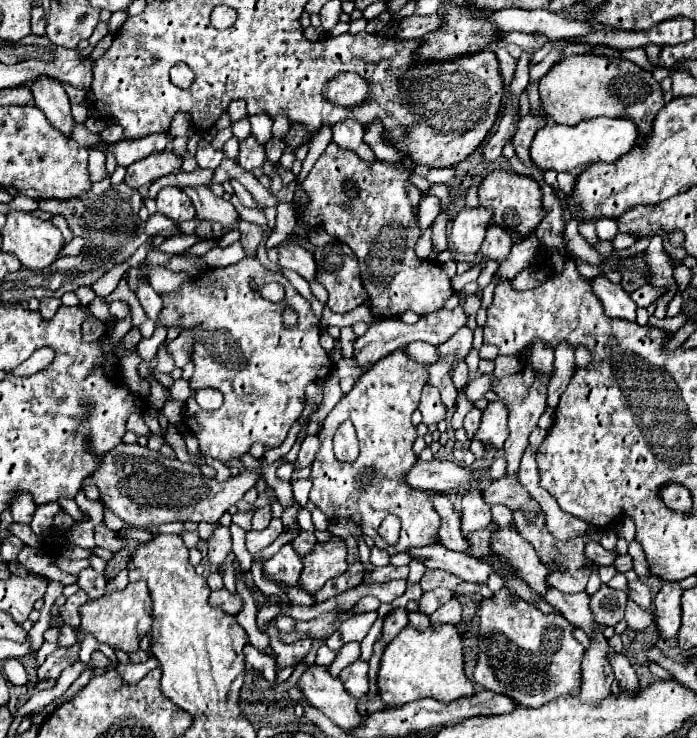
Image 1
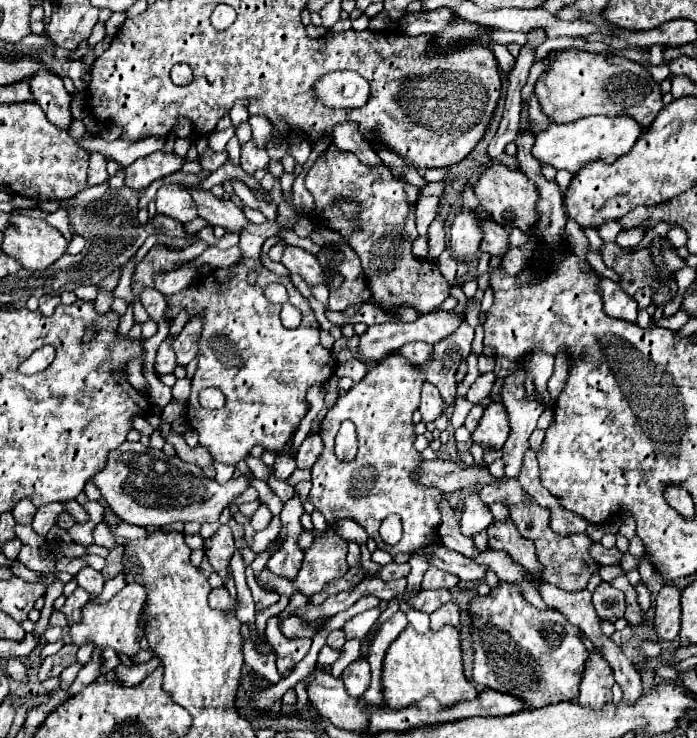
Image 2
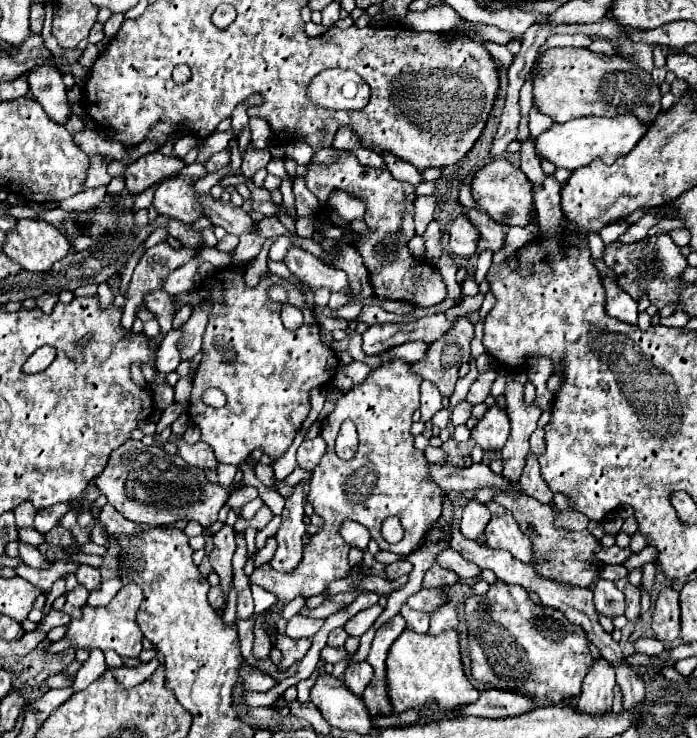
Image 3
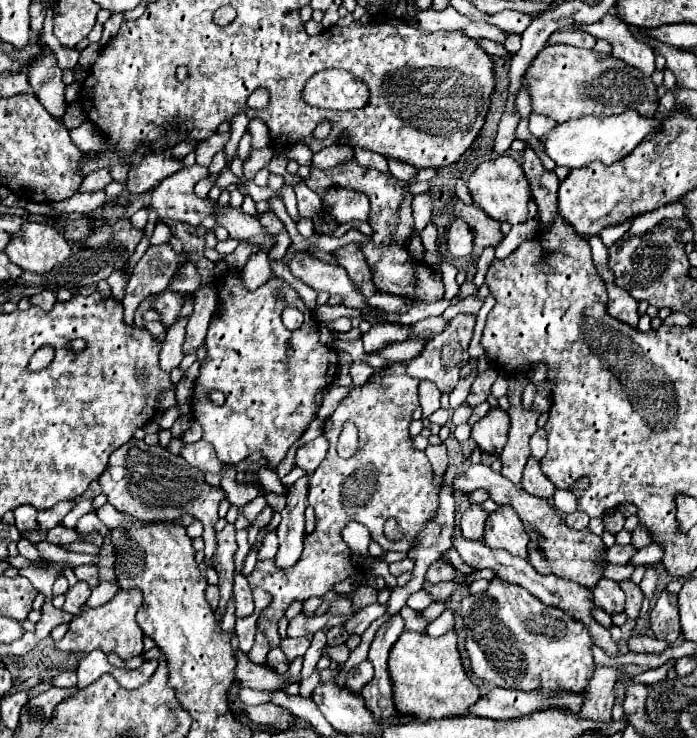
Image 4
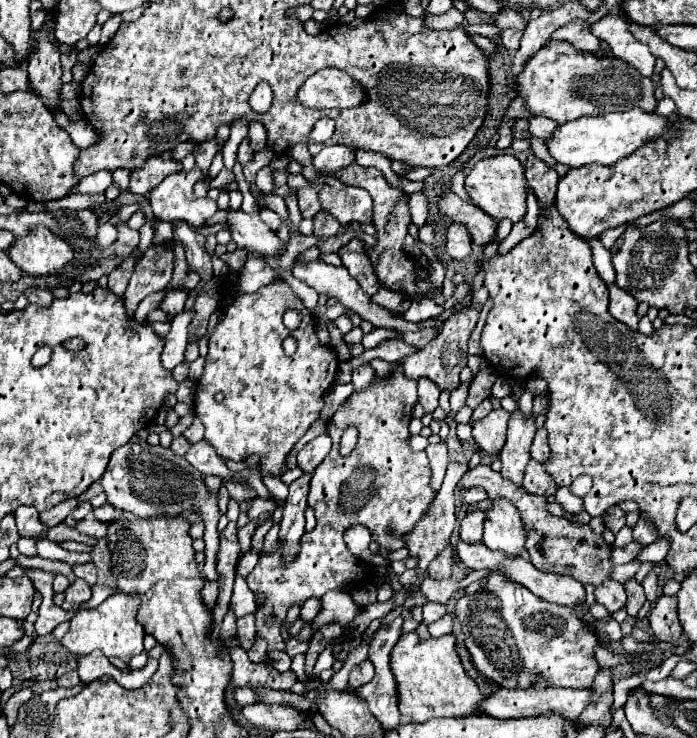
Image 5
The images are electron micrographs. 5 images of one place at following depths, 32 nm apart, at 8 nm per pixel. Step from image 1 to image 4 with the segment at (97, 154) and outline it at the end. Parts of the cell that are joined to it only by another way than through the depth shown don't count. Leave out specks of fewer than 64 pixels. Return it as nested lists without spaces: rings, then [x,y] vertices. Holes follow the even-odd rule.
[[[100,168],[100,170],[90,172],[90,174],[84,178],[84,182],[82,182],[82,188],[80,188],[80,190],[82,190],[82,192],[102,190],[102,188],[106,188],[110,182],[112,182],[110,172],[108,172],[106,168]]]

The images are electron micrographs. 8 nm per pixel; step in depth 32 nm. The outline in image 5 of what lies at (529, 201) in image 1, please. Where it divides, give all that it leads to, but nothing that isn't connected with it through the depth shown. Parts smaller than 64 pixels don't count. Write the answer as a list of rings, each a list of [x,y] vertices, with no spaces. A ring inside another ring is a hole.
[[[500,154],[500,156],[480,160],[470,170],[470,174],[466,176],[464,186],[466,186],[466,190],[468,190],[470,198],[472,198],[472,204],[482,208],[486,214],[490,214],[496,220],[508,218],[514,224],[514,222],[518,222],[518,220],[522,220],[526,216],[528,184],[524,180],[524,168],[510,154]]]

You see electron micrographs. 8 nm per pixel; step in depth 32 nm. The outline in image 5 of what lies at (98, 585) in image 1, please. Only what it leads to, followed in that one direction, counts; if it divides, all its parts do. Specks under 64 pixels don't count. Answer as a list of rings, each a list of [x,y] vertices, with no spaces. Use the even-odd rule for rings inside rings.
[[[88,562],[88,564],[78,564],[78,566],[74,566],[74,574],[78,576],[78,578],[82,578],[82,580],[86,580],[90,586],[94,586],[96,584],[96,566],[92,564],[92,562]]]

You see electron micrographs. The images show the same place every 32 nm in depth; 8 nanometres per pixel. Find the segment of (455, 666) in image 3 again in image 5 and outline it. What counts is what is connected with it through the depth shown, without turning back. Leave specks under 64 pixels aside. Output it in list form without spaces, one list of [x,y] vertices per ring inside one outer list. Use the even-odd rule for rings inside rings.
[[[416,632],[402,634],[390,652],[390,670],[396,680],[398,708],[402,722],[426,722],[430,718],[462,718],[476,716],[476,706],[484,698],[478,684],[466,674],[456,652],[456,636],[446,634],[440,638],[420,640]]]

